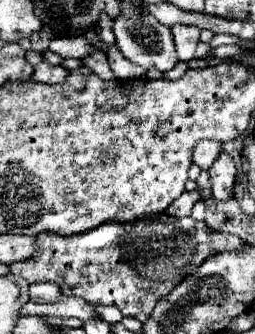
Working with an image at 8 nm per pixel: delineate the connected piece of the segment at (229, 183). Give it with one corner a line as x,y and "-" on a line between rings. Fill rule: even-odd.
222,153
214,161
214,167
208,173
212,183
212,197
218,201
228,201
234,195
234,185
236,185
236,165
232,157

